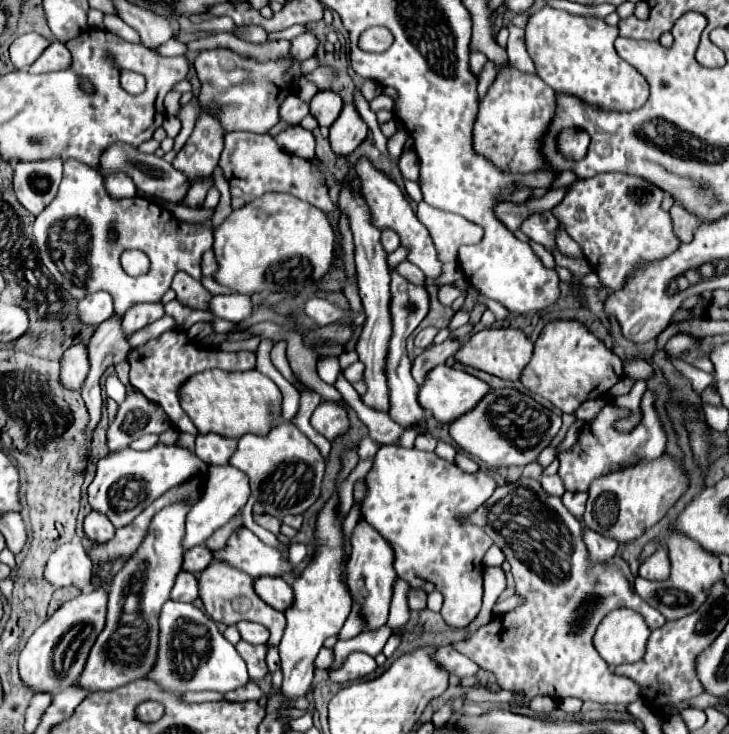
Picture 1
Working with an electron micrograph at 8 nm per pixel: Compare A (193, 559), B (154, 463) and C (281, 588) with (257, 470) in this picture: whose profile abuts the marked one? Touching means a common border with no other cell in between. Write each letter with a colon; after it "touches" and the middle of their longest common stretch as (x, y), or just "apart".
A: apart
B: apart
C: apart

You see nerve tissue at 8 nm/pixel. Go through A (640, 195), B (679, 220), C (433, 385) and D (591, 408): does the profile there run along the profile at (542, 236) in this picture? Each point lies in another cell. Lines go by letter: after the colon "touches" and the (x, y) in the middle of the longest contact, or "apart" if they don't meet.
A: touches (555, 217)
B: apart
C: apart
D: apart

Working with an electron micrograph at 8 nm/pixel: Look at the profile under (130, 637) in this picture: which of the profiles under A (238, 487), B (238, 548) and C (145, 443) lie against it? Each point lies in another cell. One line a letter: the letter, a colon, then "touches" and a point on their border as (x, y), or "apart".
A: touches (184, 528)
B: apart
C: apart

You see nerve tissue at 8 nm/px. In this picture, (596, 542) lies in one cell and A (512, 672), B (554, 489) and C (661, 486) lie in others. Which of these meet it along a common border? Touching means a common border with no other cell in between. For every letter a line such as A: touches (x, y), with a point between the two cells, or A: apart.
A: touches (587, 552)
B: apart
C: touches (602, 535)

